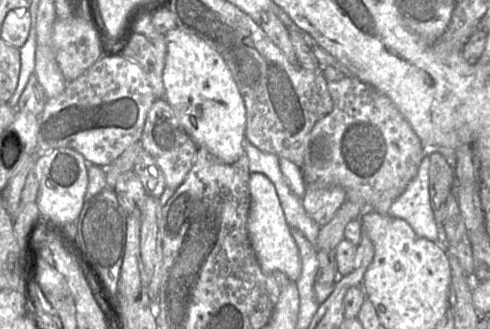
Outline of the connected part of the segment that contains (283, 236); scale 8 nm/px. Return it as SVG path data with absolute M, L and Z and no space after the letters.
M262 173L250 174L249 188L251 205L247 229L259 265L267 274L279 271L296 282L302 271L299 248L291 235L276 189L269 178Z

